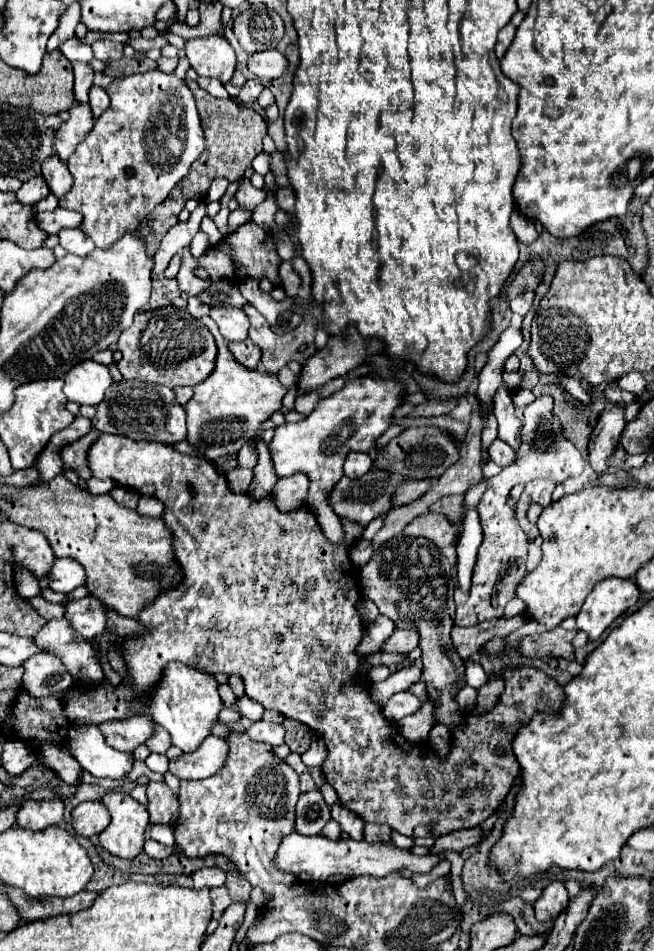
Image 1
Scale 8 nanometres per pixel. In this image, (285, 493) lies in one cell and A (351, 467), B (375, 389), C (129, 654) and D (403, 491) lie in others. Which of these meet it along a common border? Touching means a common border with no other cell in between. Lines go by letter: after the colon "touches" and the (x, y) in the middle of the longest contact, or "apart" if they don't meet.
A: apart
B: touches (305, 478)
C: touches (284, 511)
D: apart

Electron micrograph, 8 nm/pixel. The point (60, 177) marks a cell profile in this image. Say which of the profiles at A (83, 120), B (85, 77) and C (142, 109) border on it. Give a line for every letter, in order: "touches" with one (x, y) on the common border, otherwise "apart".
A: touches (60, 159)
B: apart
C: touches (73, 180)

